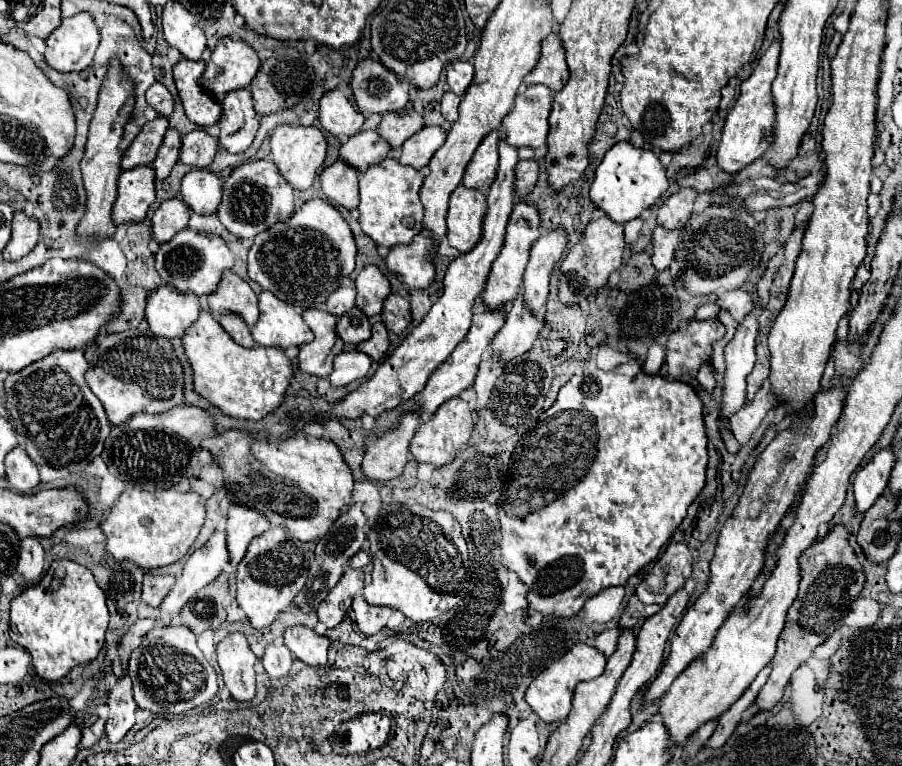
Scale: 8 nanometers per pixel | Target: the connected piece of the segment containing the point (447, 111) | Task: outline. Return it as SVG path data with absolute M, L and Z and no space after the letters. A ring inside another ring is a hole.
M444 93L442 97L442 115L454 123L458 119L458 105L460 105L460 97L456 93Z

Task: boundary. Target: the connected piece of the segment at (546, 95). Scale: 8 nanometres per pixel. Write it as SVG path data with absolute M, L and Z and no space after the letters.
M530 85L518 93L514 109L502 121L506 143L512 147L544 147L550 109L552 99L548 87Z

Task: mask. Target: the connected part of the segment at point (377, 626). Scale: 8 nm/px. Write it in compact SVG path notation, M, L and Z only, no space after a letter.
M362 595L354 597L352 609L354 609L354 615L356 615L354 621L364 635L380 633L386 627L390 615L392 615L390 607L372 607L370 603L366 603L366 599L362 599Z

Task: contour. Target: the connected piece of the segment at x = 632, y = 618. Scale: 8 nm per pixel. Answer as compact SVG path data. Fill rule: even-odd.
M630 597L626 611L622 613L622 617L620 617L620 621L618 621L618 627L620 627L622 631L624 631L624 629L630 629L630 631L638 633L638 629L640 629L642 623L644 623L644 619L650 617L650 615L654 615L658 609L660 609L660 605L648 605L648 607L646 607L646 605L642 605L638 599Z

